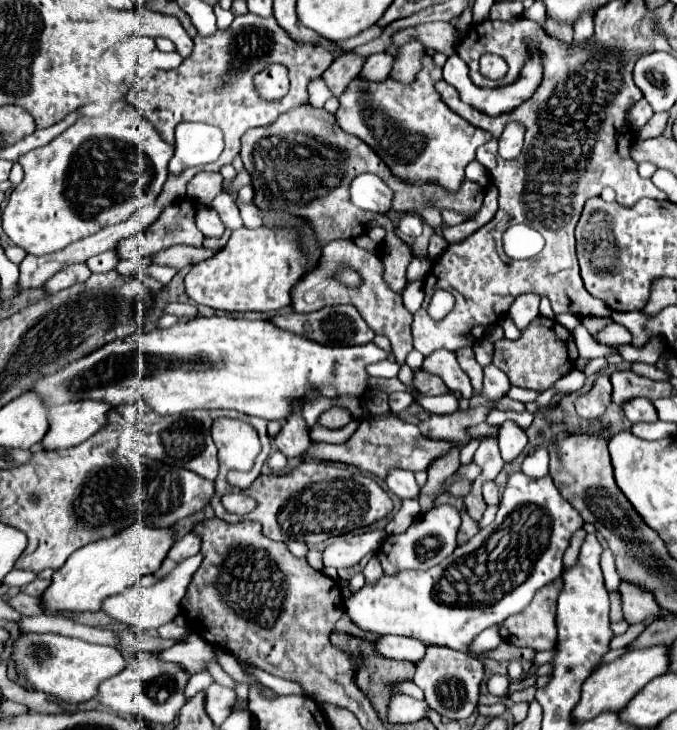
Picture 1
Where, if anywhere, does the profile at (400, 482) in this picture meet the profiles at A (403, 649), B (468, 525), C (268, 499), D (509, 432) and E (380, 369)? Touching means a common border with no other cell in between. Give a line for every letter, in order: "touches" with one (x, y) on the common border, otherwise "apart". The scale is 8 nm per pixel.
A: apart
B: apart
C: touches (386, 489)
D: apart
E: apart

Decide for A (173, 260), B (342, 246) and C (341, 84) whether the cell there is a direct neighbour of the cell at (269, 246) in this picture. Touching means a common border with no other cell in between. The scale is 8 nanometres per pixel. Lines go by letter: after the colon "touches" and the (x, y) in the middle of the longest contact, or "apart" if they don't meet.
A: touches (202, 260)
B: touches (294, 286)
C: apart

